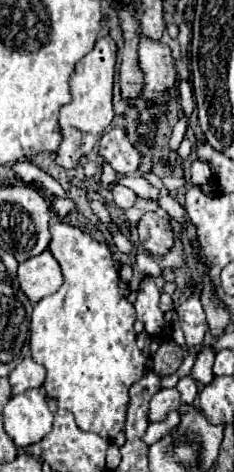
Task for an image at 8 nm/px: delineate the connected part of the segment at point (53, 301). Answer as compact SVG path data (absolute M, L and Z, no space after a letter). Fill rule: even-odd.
M58 220L50 224L50 232L52 242L48 250L62 268L64 284L56 294L42 298L34 306L30 324L30 352L34 362L42 364L48 372L44 382L46 396L54 398L60 408L70 410L80 430L96 432L104 440L112 442L116 434L122 432L126 426L126 406L130 402L128 390L134 382L138 382L138 378L142 378L146 370L146 358L142 350L136 346L134 304L130 304L120 294L118 270L114 266L112 252L106 244L96 242L80 228L74 228Z

